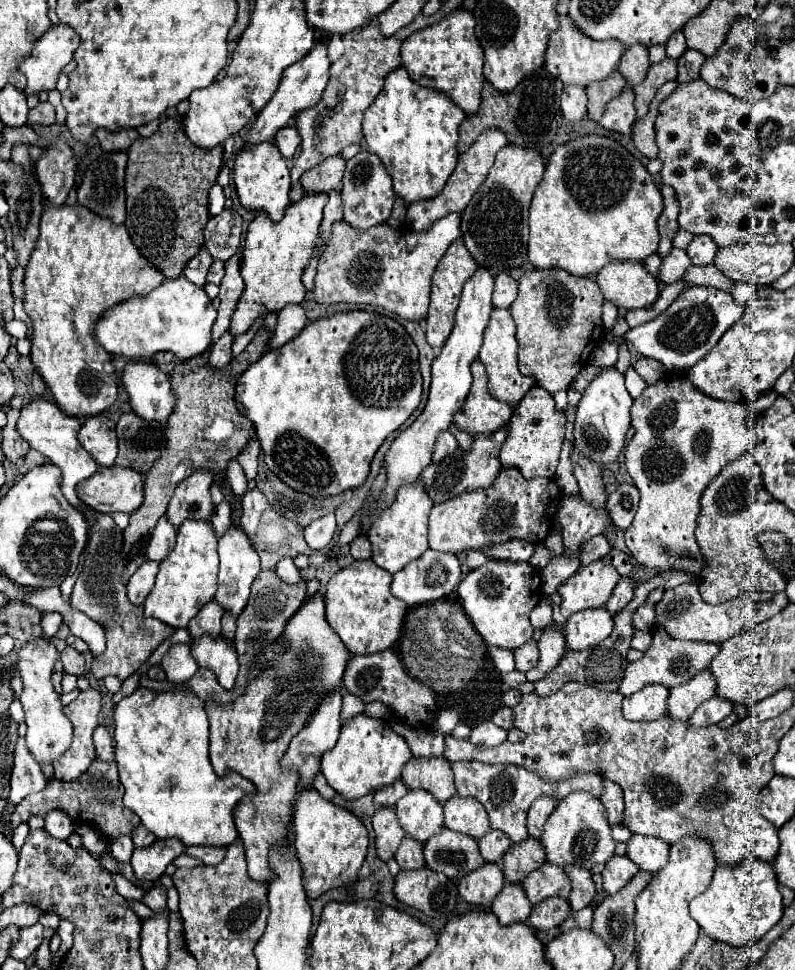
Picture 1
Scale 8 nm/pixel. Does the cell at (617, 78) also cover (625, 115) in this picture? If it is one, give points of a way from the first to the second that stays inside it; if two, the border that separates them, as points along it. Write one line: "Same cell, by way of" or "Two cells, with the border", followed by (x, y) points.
Two cells, with the border (599, 122), (607, 103), (617, 97), (617, 95), (620, 95), (628, 84)

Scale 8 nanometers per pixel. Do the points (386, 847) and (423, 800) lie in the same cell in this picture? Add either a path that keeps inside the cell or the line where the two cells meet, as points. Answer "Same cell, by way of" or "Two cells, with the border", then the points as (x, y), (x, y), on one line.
Two cells, with the border (394, 807), (395, 813), (399, 818), (399, 823), (401, 823), (401, 825), (403, 826), (406, 836)

